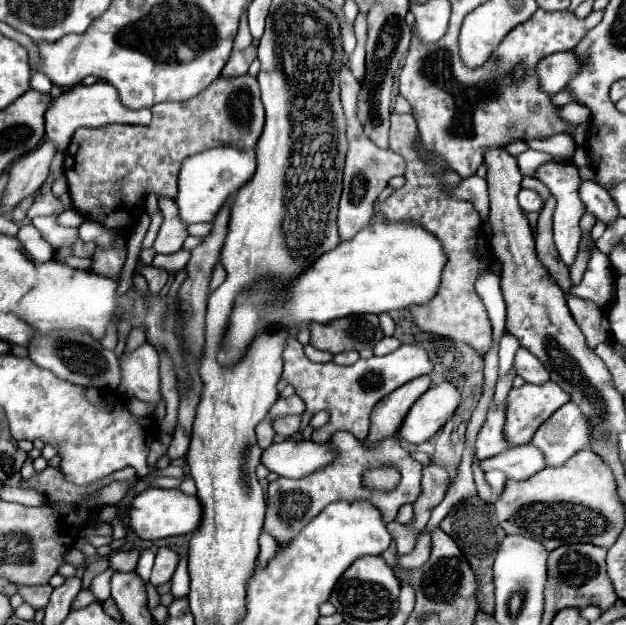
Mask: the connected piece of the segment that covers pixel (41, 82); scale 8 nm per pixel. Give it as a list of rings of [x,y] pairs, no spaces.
[[[33,74],[31,76],[31,88],[39,90],[39,92],[49,92],[51,90],[51,80],[45,74]]]

